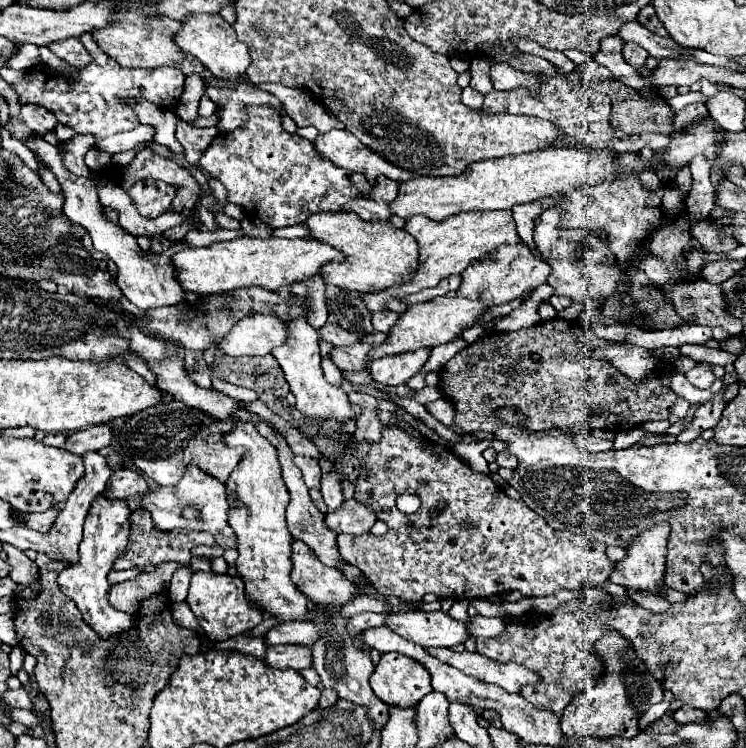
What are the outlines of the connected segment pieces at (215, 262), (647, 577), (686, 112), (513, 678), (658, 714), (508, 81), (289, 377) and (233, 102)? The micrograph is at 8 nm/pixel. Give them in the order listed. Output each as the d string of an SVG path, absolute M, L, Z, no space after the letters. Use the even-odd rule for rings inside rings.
M234 238L228 242L218 242L208 248L186 248L172 256L172 264L180 270L178 282L184 292L198 296L222 294L238 288L262 286L268 290L278 290L292 282L300 282L312 274L318 274L320 268L330 260L342 260L342 252L310 238Z
M660 522L654 528L642 532L632 540L632 544L626 548L628 554L624 560L620 560L610 576L610 582L620 584L624 588L632 588L638 592L650 592L656 596L666 596L664 588L664 558L666 558L666 540L668 540L670 526L668 522Z
M696 102L696 104L690 104L686 108L682 108L680 112L674 112L674 130L684 130L690 122L694 122L696 118L700 116L706 116L708 110L702 102Z
M426 648L426 652L438 658L440 662L454 666L468 676L474 676L476 680L500 686L508 694L518 694L522 686L538 684L540 680L538 674L530 672L528 668L522 668L520 664L502 664L478 652L454 652L450 648Z
M662 701L658 704L650 706L648 710L640 716L639 728L640 731L646 729L651 723L660 719L670 707L670 702Z
M492 62L490 76L494 80L496 90L512 90L512 88L518 88L518 86L528 86L530 90L534 90L538 86L538 80L532 74L518 72L504 62L500 62L500 64Z
M298 318L298 320L284 320L290 330L298 330L292 338L288 336L288 342L280 348L276 348L272 352L272 356L278 360L280 368L284 370L286 382L290 384L290 392L296 396L296 408L308 416L308 418L318 418L318 420L348 420L350 416L354 416L348 396L344 394L342 388L336 388L332 384L328 384L324 380L324 372L320 368L320 350L318 350L318 334L314 332L314 328L306 322L306 318Z
M240 84L236 90L218 90L218 88L206 88L206 96L216 102L216 106L222 108L222 116L218 122L220 132L232 132L234 128L240 128L246 124L246 108L248 106L258 106L258 104L268 104L270 108L282 112L284 106L280 100L268 92L256 90L250 84Z

